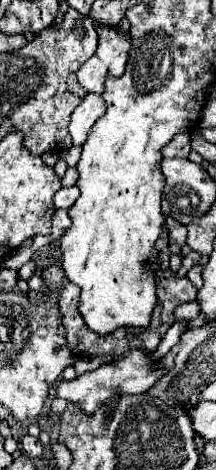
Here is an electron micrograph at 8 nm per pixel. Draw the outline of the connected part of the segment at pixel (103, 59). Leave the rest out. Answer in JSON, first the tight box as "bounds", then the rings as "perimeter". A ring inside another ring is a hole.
{"bounds":[78,23,132,93],"perimeter":[[[94,23],[98,33],[96,53],[78,69],[78,83],[88,93],[102,93],[106,77],[120,77],[124,73],[128,53],[132,47],[130,35],[118,33],[118,25]]]}

